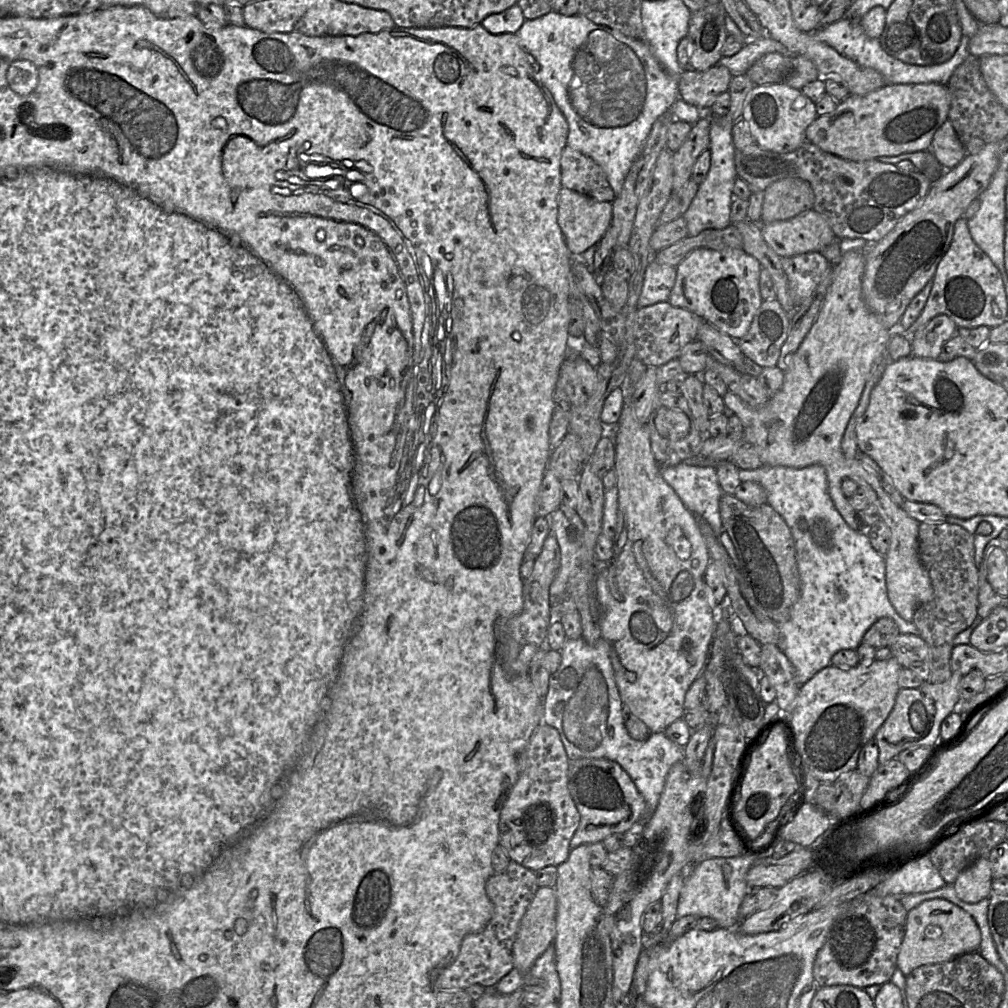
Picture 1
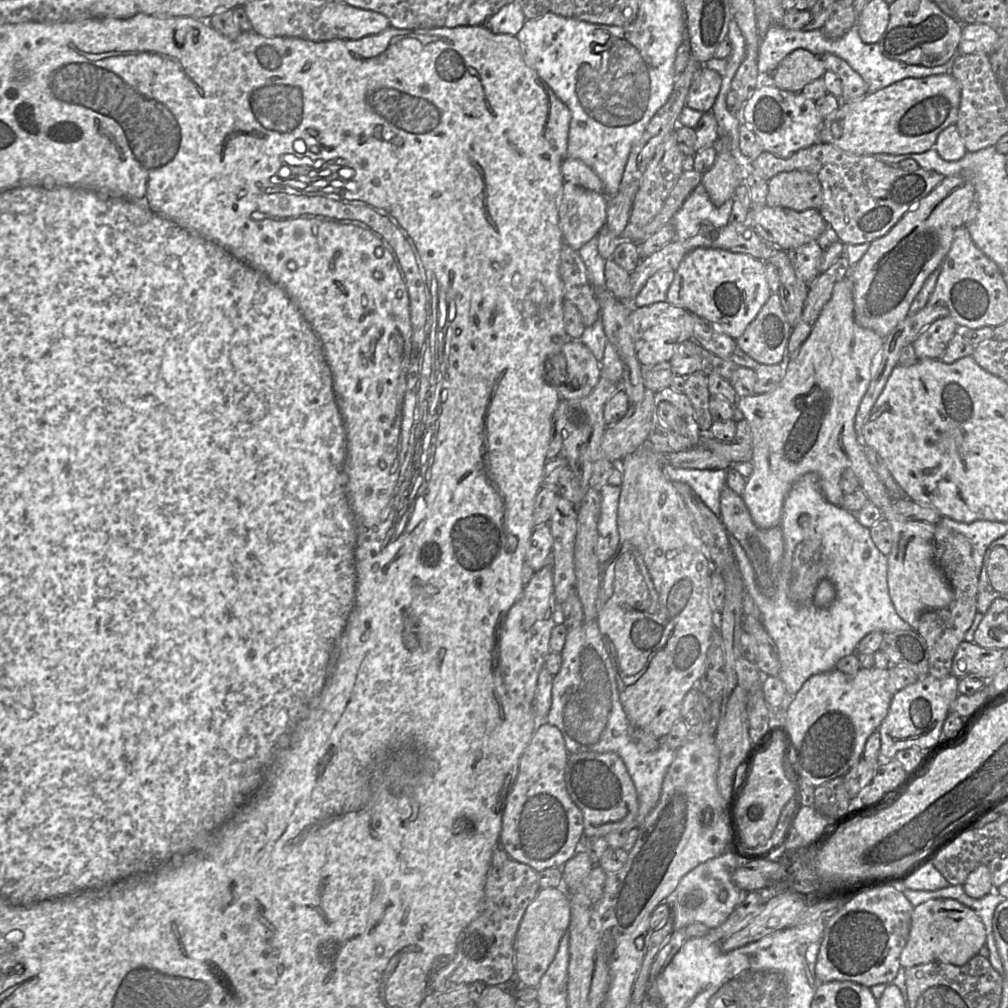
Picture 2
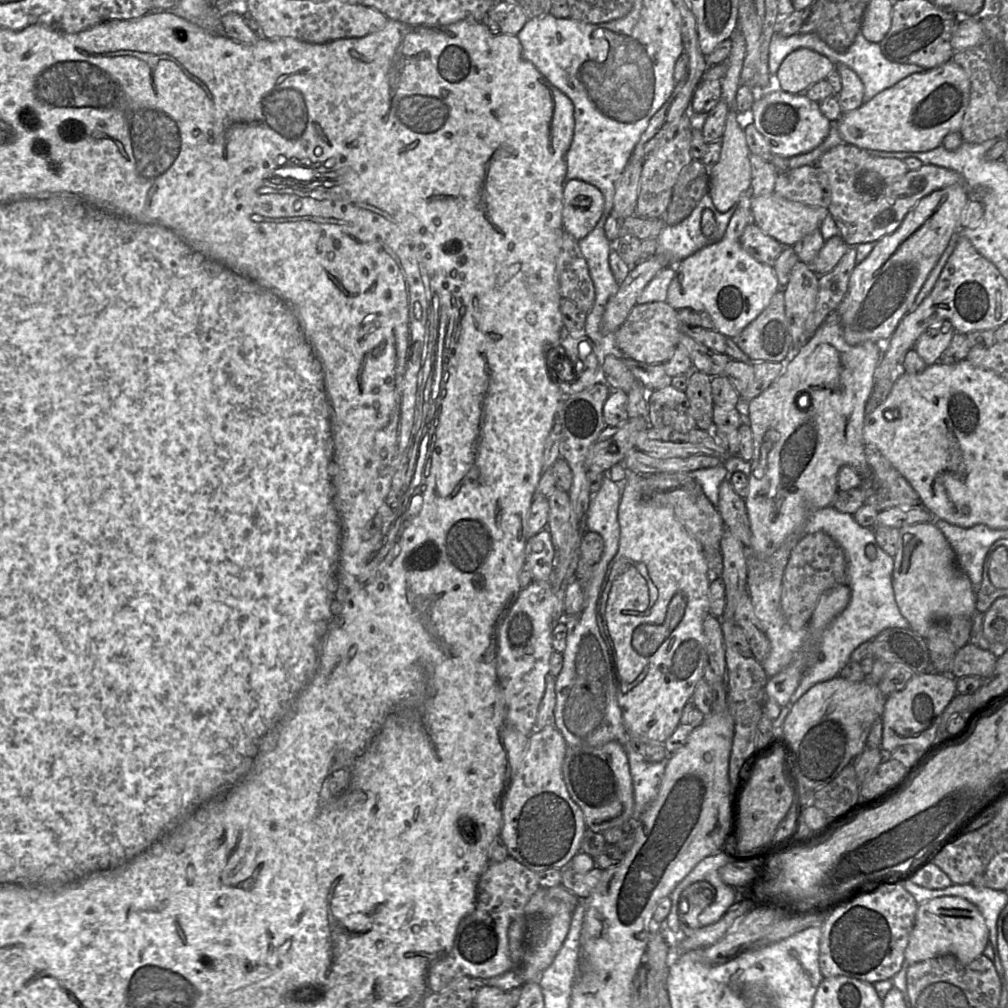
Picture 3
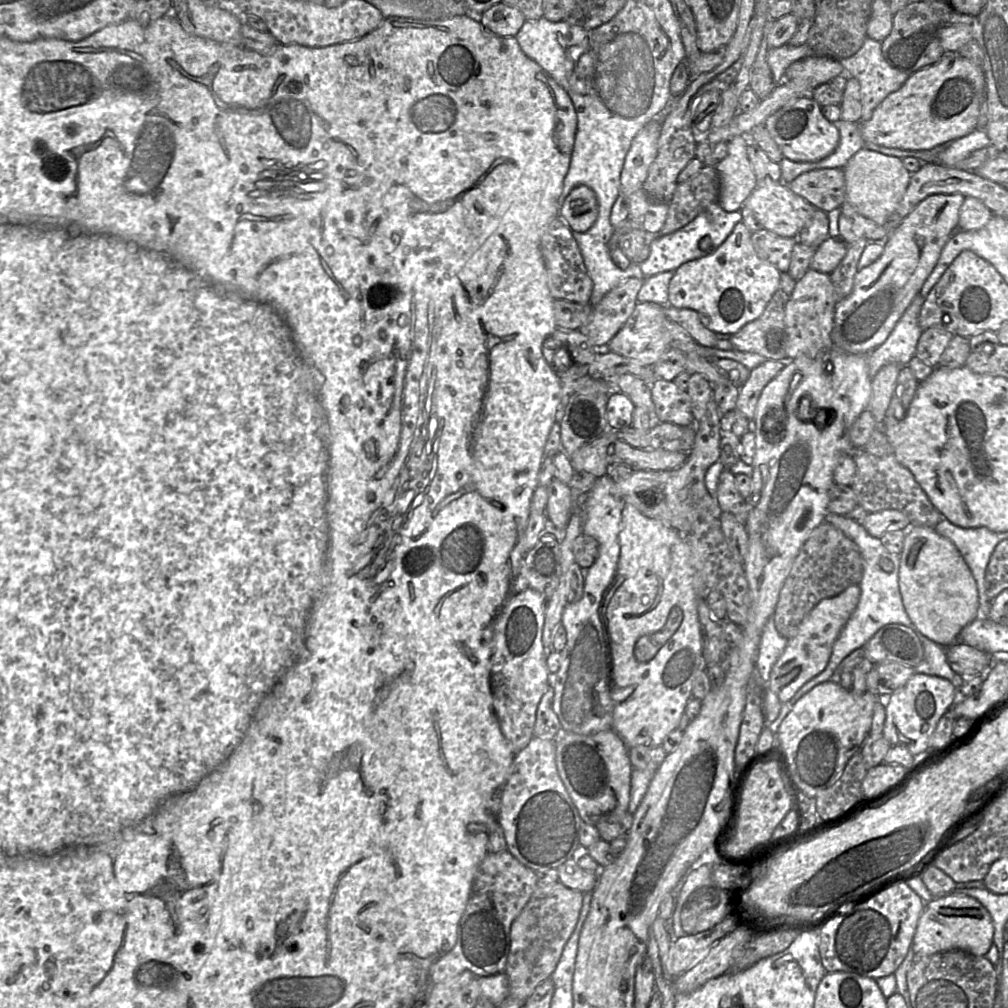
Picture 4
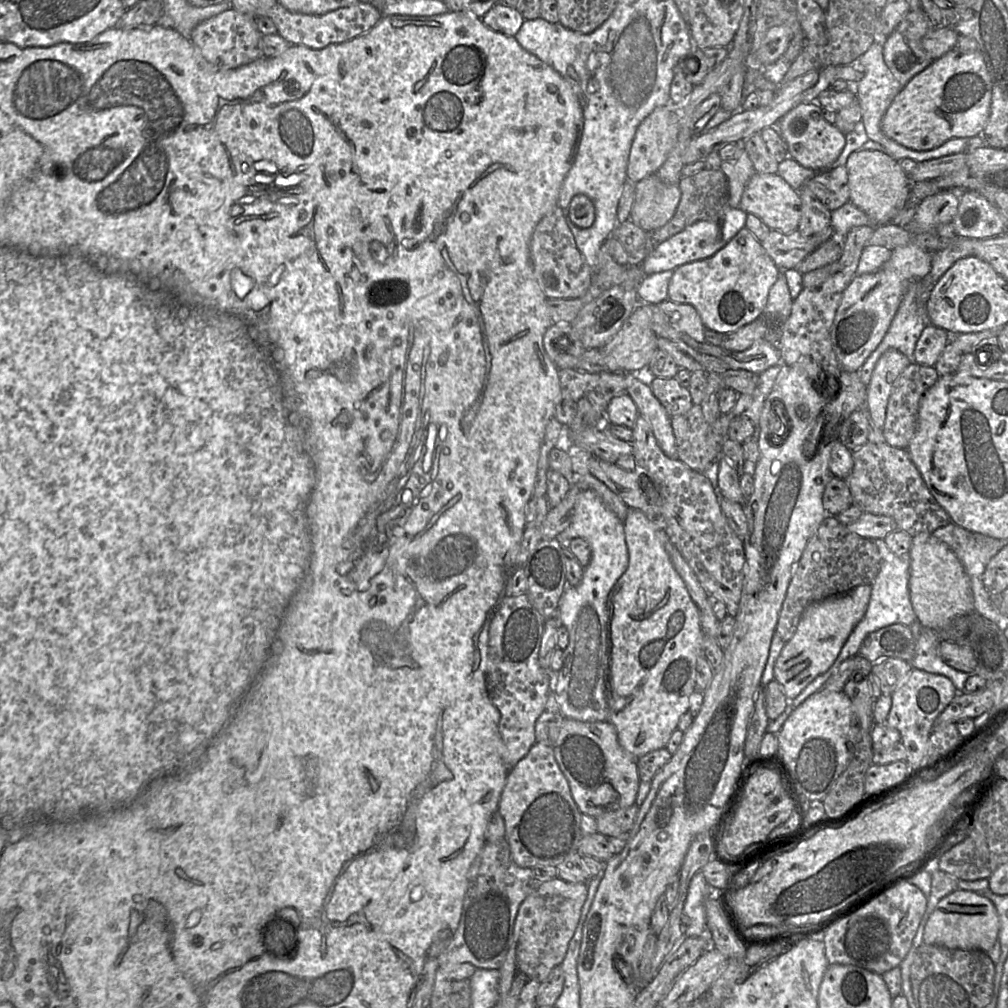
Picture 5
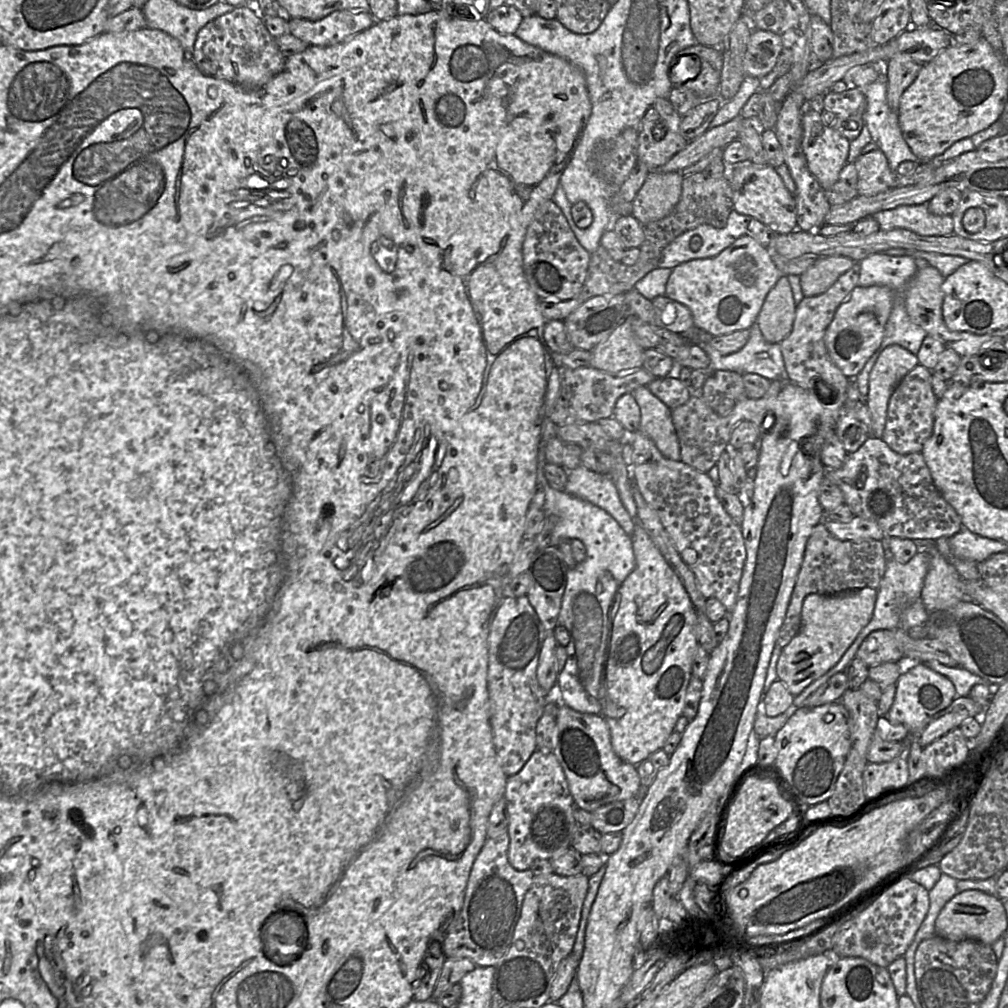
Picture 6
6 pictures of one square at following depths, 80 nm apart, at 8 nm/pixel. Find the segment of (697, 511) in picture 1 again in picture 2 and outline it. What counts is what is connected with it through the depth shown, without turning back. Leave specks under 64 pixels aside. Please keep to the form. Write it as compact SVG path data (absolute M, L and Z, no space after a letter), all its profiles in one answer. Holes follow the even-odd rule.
M663 462L662 468L672 482L688 484L710 510L720 518L720 495L726 486L727 471L725 469L677 468L668 462Z

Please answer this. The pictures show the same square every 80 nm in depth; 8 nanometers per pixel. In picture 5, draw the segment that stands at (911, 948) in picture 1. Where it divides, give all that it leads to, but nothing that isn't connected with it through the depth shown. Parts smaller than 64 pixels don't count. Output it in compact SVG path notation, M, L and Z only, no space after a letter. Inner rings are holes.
M955 890L942 898L929 916L923 943L948 949L988 952L998 940L999 917L993 903L974 891Z

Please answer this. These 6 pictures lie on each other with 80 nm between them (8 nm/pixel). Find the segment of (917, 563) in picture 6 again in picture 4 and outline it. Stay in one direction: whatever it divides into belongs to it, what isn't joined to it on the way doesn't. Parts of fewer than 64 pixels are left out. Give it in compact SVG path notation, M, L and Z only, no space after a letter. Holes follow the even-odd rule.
M828 512L825 516L825 521L841 530L848 538L853 540L859 548L864 560L863 575L858 584L861 590L860 598L857 607L833 644L828 665L820 674L806 682L788 701L791 702L793 706L803 695L813 689L816 685L836 679L836 670L840 663L851 652L858 648L862 648L882 627L889 624L901 624L917 631L905 611L899 590L898 576L900 555L890 553L884 547L880 539L871 536L862 525L856 523L845 515L837 515ZM882 558L887 558L891 561L893 568L890 572L884 571L881 568L880 560Z

